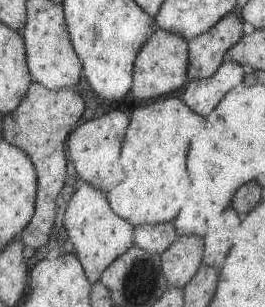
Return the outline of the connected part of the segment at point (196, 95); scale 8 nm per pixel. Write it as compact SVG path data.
M229 59L224 62L216 69L216 72L212 76L205 79L187 79L184 89L181 91L182 94L179 96L181 101L188 106L188 108L200 114L200 116L206 116L216 104L220 102L220 99L229 91L232 90L237 84L243 82L244 70L242 65L230 61Z

